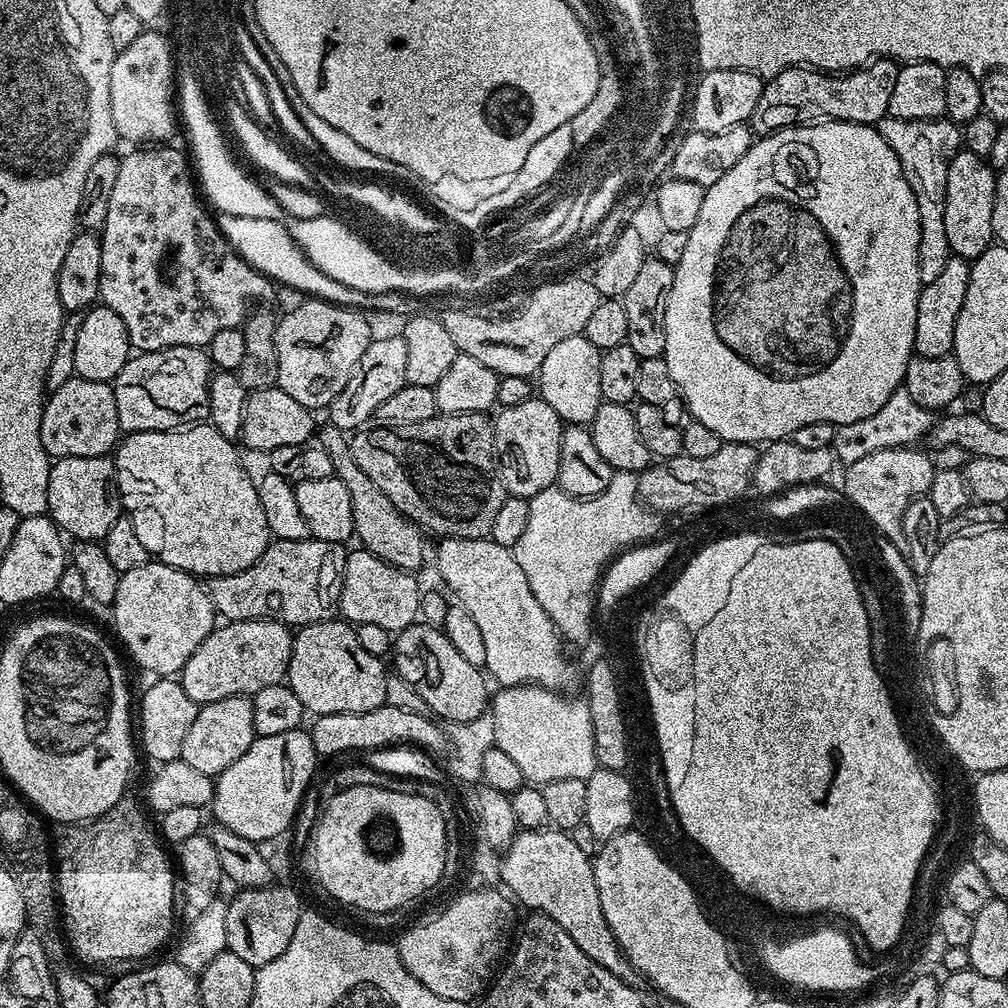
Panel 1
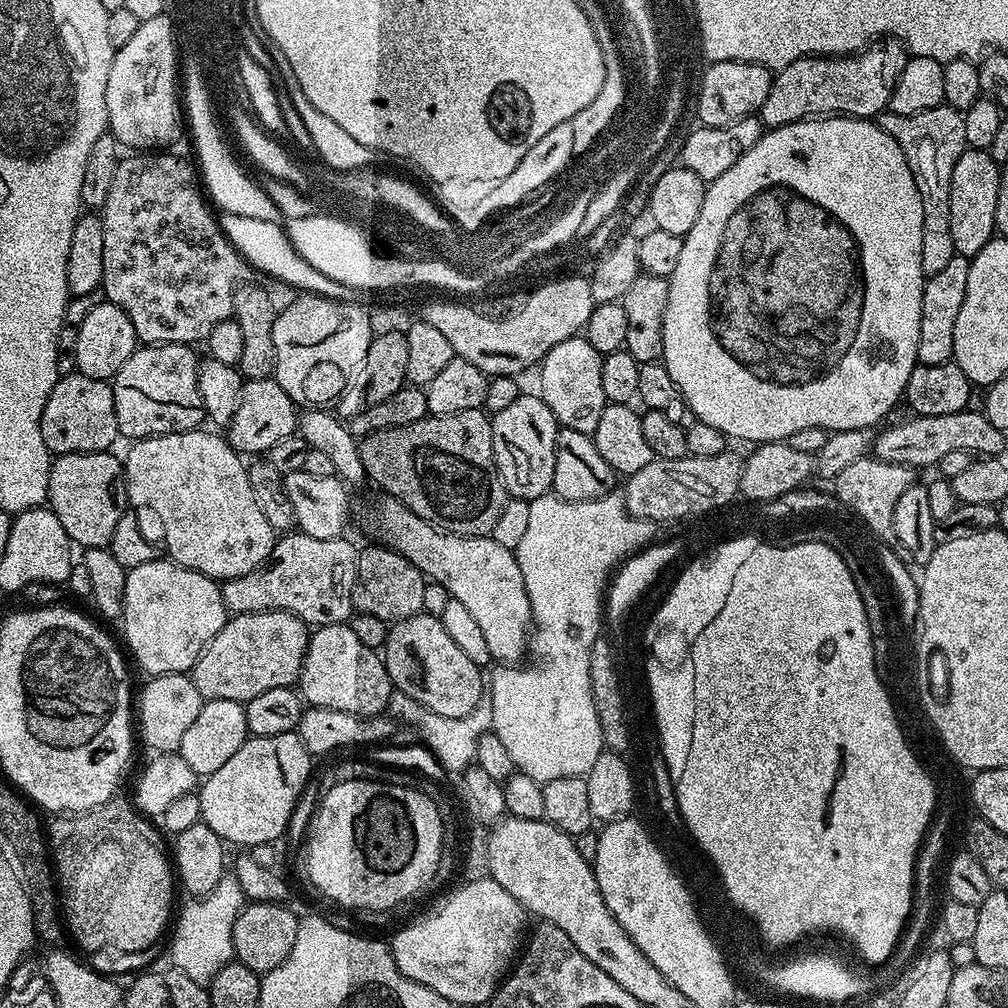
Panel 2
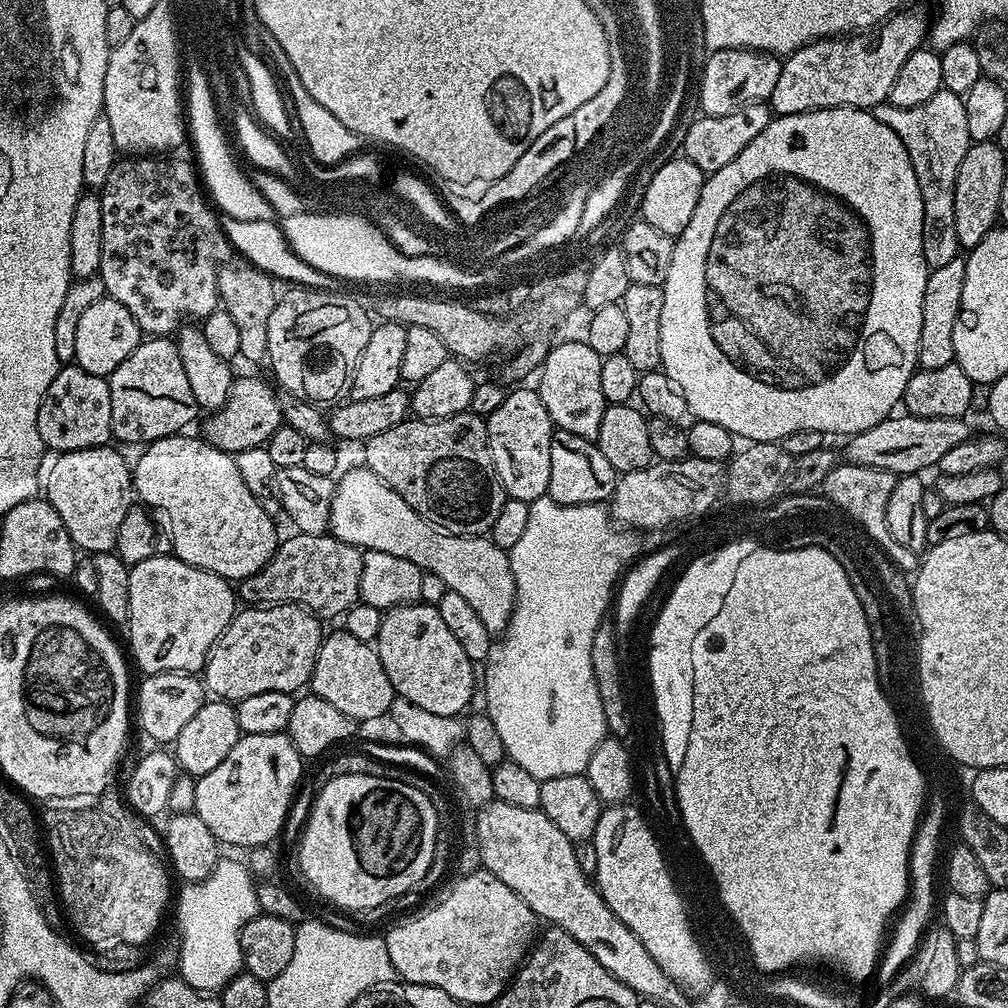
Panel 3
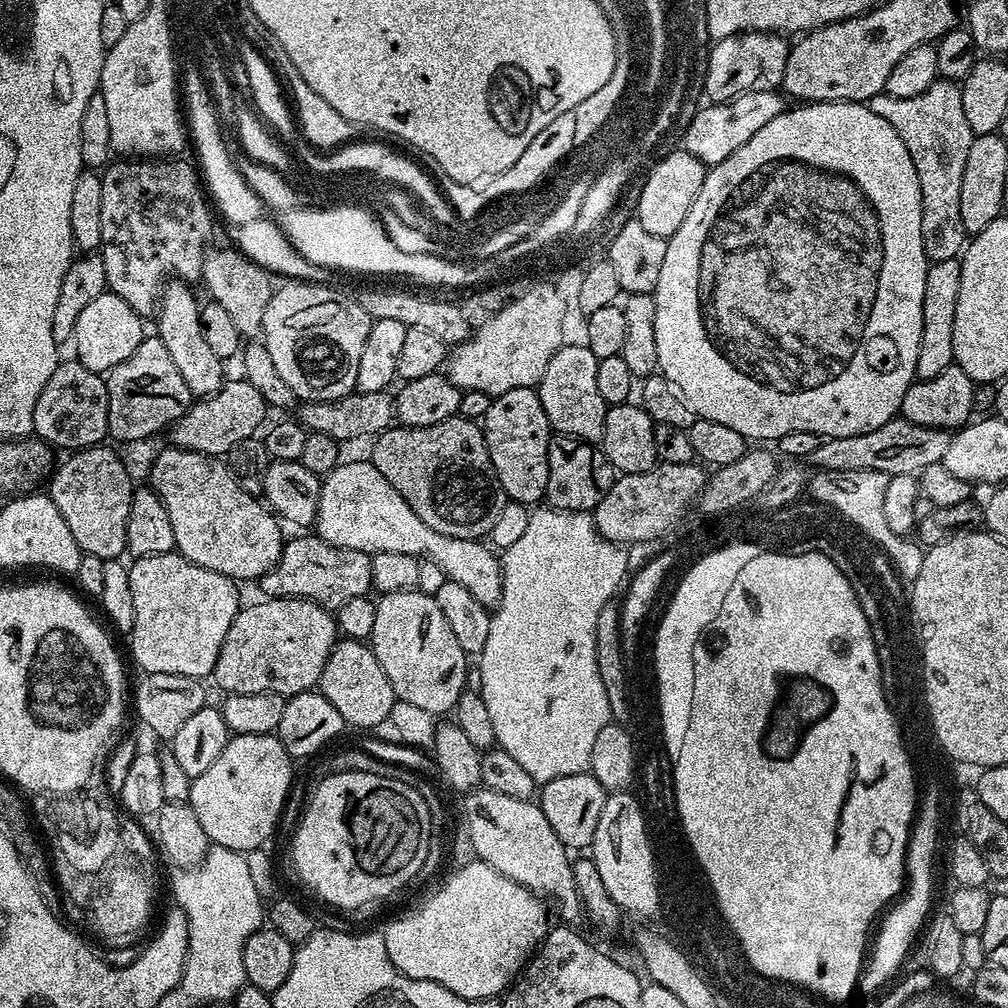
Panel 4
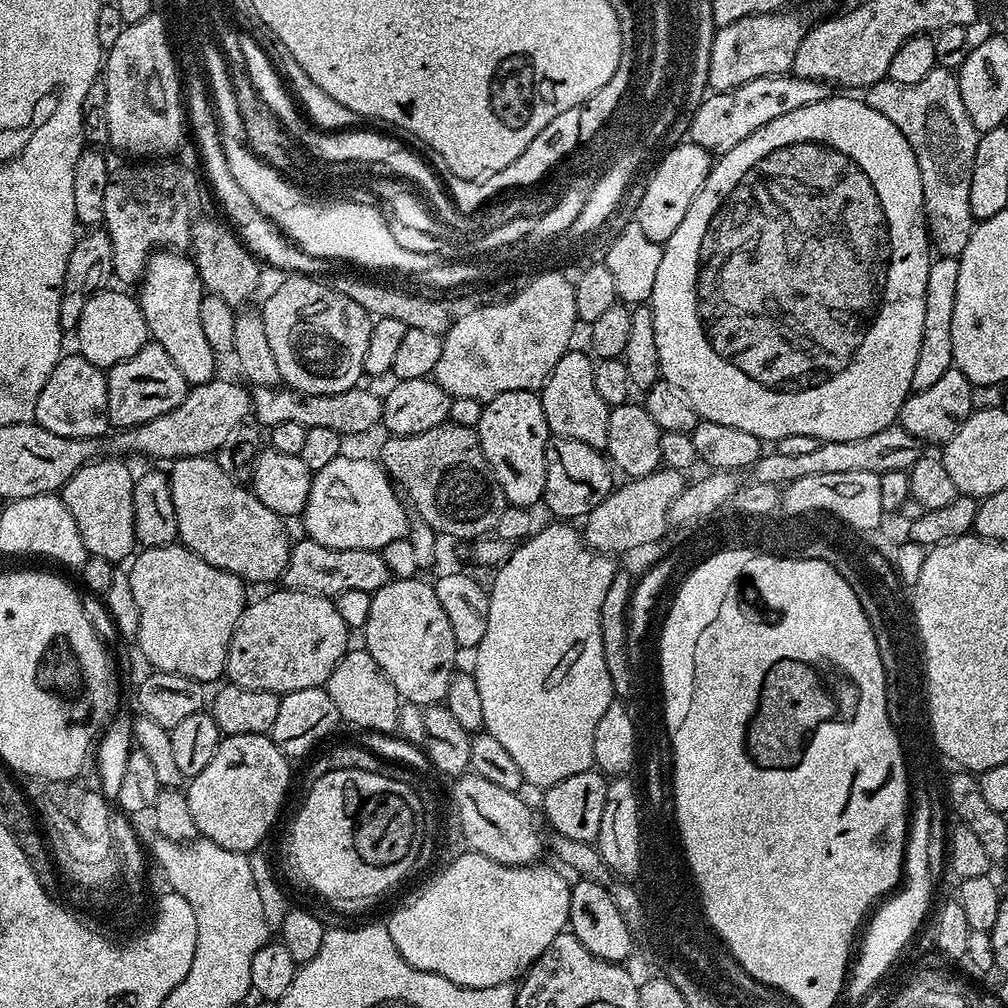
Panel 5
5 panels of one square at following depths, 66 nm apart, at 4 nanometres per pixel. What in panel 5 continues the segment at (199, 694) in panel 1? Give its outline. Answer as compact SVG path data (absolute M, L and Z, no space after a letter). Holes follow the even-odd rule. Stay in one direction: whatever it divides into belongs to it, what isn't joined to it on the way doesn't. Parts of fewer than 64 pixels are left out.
M279 591L251 601L240 615L224 663L227 683L277 694L324 688L334 666L349 651L350 629L338 615L335 599L313 592Z

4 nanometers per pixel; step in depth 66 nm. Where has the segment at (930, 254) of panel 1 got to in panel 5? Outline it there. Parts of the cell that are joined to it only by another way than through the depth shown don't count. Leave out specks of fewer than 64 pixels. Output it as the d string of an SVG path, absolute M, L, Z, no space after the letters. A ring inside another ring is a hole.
M937 66L912 85L885 78L871 84L862 99L878 110L878 114L890 118L914 150L922 178L924 223L928 225L931 247L935 251L937 248L940 256L960 257L974 227L970 206L971 174L981 133L977 132L974 122L970 122L966 106L962 106L957 73Z

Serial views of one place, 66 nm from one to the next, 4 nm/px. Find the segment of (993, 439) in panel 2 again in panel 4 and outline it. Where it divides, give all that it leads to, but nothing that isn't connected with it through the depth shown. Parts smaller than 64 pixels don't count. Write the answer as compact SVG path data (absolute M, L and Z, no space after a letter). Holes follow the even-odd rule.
M897 418L866 434L833 436L821 439L818 450L810 457L813 469L826 471L880 471L888 477L917 475L928 466L943 461L952 441L952 432L942 428L918 426Z

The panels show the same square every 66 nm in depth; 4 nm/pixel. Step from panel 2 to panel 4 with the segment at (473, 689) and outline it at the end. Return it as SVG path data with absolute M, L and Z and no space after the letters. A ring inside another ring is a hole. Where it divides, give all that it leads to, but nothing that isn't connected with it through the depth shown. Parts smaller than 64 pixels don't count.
M386 592L376 600L374 610L374 630L370 637L370 647L374 658L378 658L378 666L390 678L390 686L397 700L405 700L426 710L434 718L440 718L443 712L451 713L455 709L458 698L466 691L464 684L468 680L468 668L464 665L466 654L462 646L458 646L446 617L438 606L435 596L427 596L425 592Z

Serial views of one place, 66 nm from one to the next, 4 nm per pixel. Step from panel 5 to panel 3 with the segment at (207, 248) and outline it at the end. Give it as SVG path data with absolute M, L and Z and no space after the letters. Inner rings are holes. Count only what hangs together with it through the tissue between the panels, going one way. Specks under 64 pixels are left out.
M229 262L221 268L218 274L218 290L220 291L220 304L234 318L238 326L240 340L240 356L256 364L267 361L268 339L266 330L270 322L270 314L274 314L274 306L278 299L277 281L267 276L262 270L252 267L247 262Z

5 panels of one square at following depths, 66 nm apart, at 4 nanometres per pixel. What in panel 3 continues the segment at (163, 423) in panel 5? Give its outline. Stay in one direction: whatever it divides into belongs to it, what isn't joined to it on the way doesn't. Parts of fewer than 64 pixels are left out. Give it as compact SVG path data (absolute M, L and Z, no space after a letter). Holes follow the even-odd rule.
M244 376L233 379L232 389L226 402L211 413L212 416L204 424L203 439L218 450L237 453L242 450L259 448L267 445L268 439L284 423L284 415L280 409L280 397L271 383L267 384L260 376Z

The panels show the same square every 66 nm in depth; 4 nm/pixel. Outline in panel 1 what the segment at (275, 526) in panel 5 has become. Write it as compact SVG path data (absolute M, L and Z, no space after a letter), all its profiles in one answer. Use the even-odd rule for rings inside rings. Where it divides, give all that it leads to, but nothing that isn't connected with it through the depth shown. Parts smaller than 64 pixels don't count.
M201 422L185 426L171 432L129 432L119 441L114 452L116 466L116 488L120 492L120 502L125 509L153 508L160 515L160 528L164 531L164 541L160 544L159 563L169 564L183 572L191 572L197 578L211 578L214 576L229 576L238 570L246 570L258 557L267 550L270 543L270 533L266 526L266 514L262 514L262 502L258 502L257 481L248 477L240 456L236 453L237 445L228 440L210 422Z

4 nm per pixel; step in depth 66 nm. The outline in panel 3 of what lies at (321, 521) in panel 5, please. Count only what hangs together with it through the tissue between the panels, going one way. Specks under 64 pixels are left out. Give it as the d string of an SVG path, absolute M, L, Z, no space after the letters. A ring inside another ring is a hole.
M359 466L345 472L337 479L335 494L331 502L331 522L329 533L348 545L365 551L374 551L397 555L417 564L424 572L433 572L446 582L449 592L462 594L474 610L478 610L478 618L482 618L486 630L493 634L503 633L512 610L516 607L516 579L508 561L508 552L499 548L487 535L482 536L454 536L442 534L441 529L423 519L407 506L402 496L391 490L376 474L367 468Z

